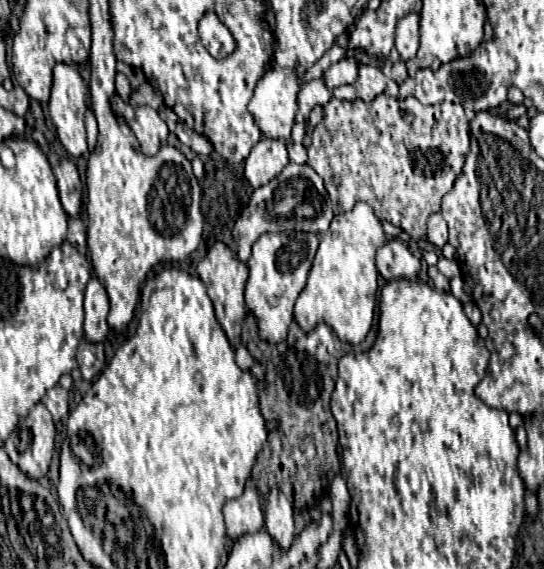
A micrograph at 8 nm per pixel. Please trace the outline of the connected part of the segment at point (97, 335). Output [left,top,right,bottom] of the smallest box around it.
[85,277,109,343]

